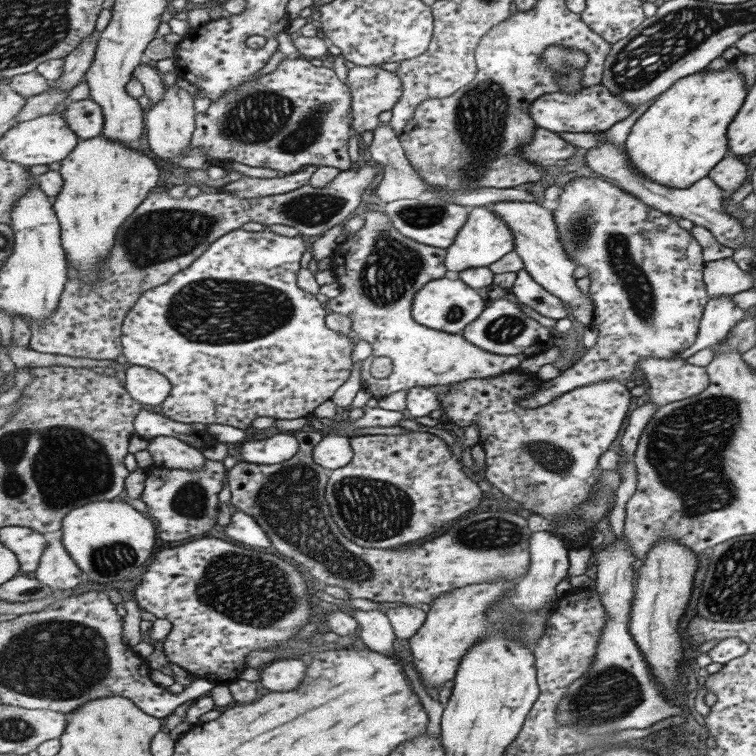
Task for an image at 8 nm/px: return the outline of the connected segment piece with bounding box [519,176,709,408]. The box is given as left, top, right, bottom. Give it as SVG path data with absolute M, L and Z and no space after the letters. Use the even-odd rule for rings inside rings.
M581 176L581 178L573 178L564 185L562 194L559 196L558 206L553 211L555 215L557 227L559 227L559 237L567 249L567 253L571 255L571 259L575 259L578 264L583 267L587 267L589 274L587 277L591 282L589 284L589 293L595 301L595 320L591 324L591 328L598 332L599 342L595 347L590 348L587 352L577 361L573 366L563 371L553 379L542 381L541 387L529 395L525 395L519 399L521 406L525 408L533 408L539 406L545 406L549 402L553 402L555 398L571 392L571 390L577 390L581 386L589 386L589 384L597 384L597 382L605 382L605 380L615 380L619 382L629 381L629 378L639 370L639 362L645 360L645 358L663 358L663 360L669 360L669 358L675 358L678 356L681 350L688 349L689 346L696 342L697 330L700 326L700 319L703 317L703 306L708 302L708 291L705 290L704 278L701 278L701 270L703 268L703 248L700 243L697 242L691 232L685 232L681 230L675 220L671 216L665 216L661 211L645 204L637 196L621 189L619 186L615 186L611 182L603 178L591 178L587 176Z

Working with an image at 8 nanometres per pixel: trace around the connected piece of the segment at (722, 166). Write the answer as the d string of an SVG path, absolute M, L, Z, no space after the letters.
M727 154L711 170L708 177L721 188L725 195L728 195L743 186L747 171L745 171L745 164L737 157Z

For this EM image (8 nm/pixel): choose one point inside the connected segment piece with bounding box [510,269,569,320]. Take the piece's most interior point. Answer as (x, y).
(528, 291)

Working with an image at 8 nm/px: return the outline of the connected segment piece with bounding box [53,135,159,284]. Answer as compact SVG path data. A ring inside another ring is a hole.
M102 135L89 140L81 140L75 150L60 163L59 174L64 178L63 190L54 200L57 216L62 228L62 242L68 255L68 260L78 271L79 277L87 284L95 284L99 280L107 258L111 256L117 234L133 213L139 209L149 192L157 186L159 168L153 158L146 156L141 150L127 148L123 142L105 139Z

